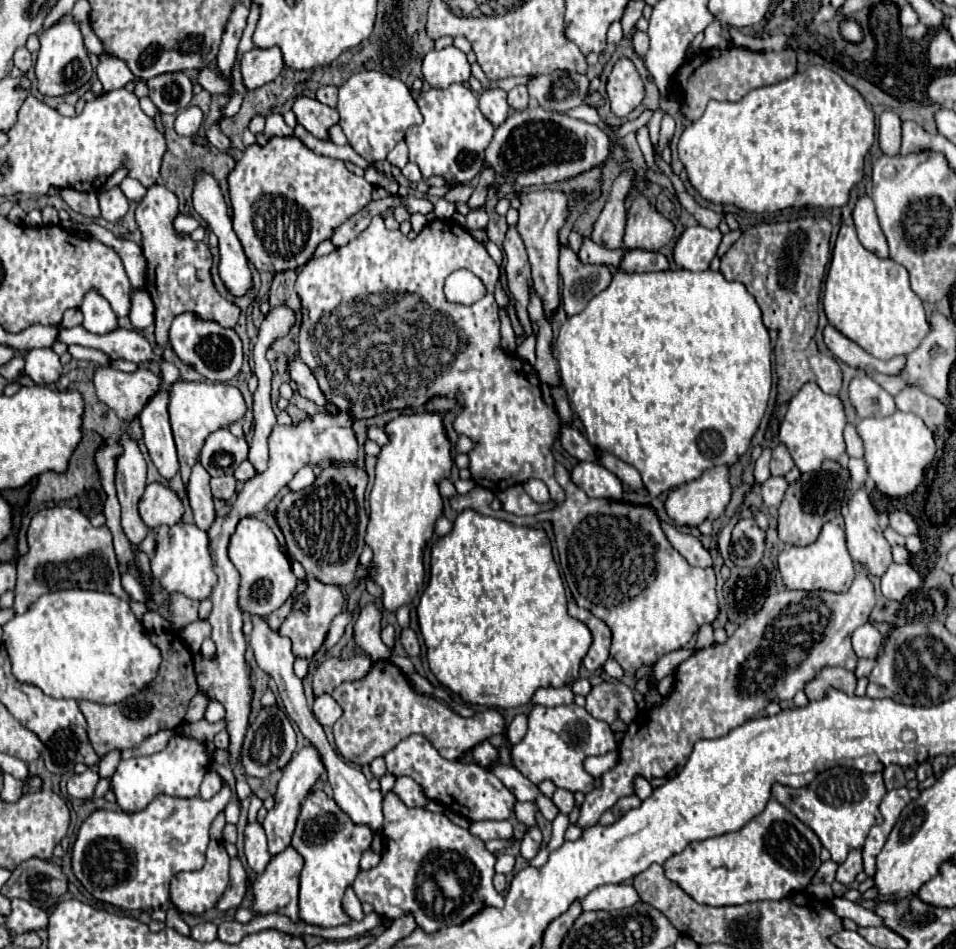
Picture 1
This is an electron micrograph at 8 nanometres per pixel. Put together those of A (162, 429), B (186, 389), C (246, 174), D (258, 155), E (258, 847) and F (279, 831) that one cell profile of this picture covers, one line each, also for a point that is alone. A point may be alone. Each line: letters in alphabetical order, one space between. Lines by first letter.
A
B
C D
E
F

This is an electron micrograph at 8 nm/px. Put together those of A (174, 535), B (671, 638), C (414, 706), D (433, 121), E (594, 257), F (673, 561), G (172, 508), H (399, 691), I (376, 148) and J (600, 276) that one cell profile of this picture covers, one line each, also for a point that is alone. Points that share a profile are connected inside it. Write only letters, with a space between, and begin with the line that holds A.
A
B F
C H
D
E
G
I
J

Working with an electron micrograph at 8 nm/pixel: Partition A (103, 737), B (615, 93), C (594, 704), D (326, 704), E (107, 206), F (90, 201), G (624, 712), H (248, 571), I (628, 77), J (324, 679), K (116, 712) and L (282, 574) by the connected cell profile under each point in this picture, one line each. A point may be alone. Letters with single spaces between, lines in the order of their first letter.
A K
B I
C G
D
E
F
H L
J

